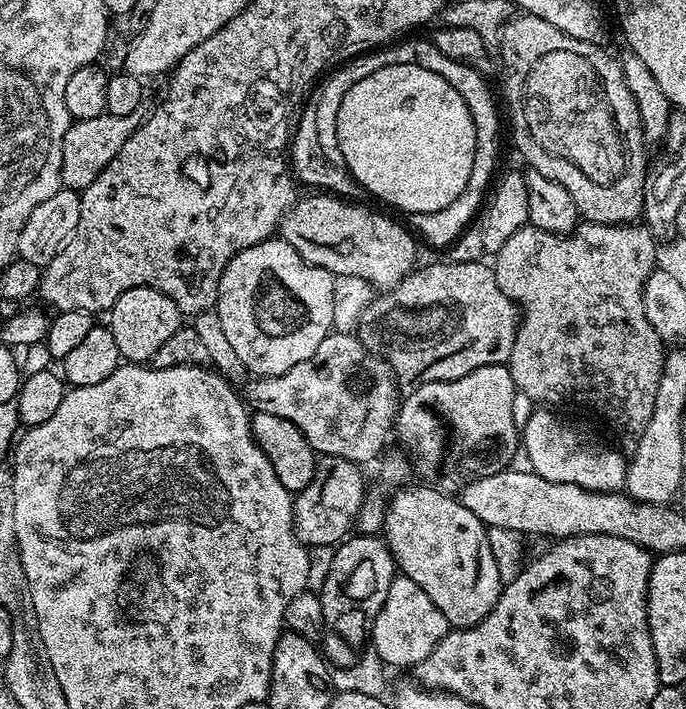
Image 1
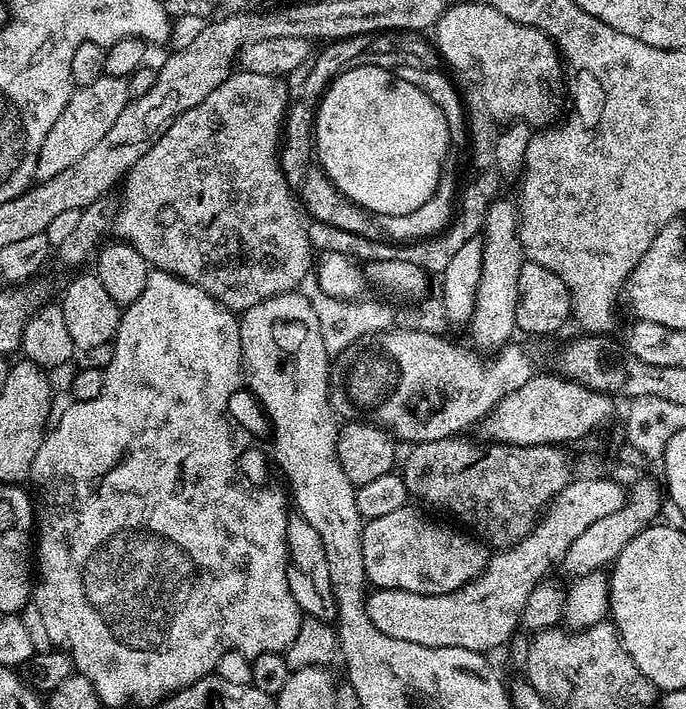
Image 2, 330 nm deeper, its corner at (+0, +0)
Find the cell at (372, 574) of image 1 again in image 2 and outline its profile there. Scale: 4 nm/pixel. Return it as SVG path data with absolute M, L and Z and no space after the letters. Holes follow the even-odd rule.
M412 506L367 521L362 534L362 558L369 585L373 589L397 588L427 596L450 594L466 586L483 572L490 556L471 535L460 532L427 520Z

